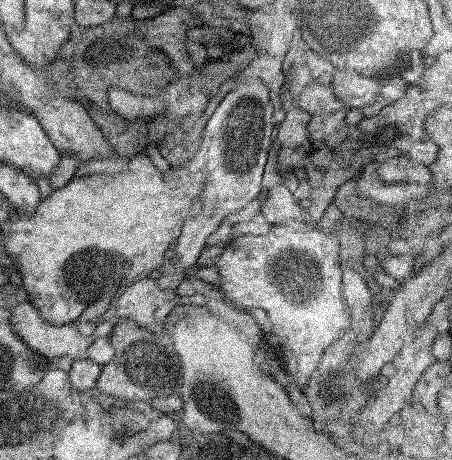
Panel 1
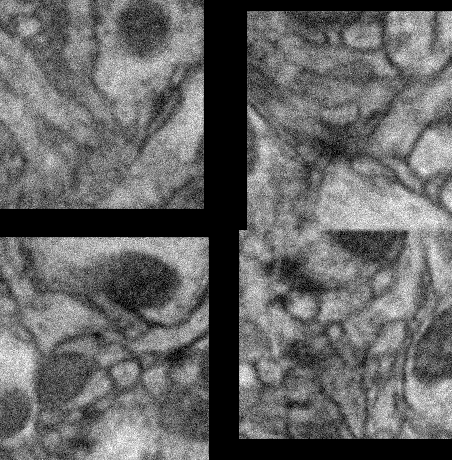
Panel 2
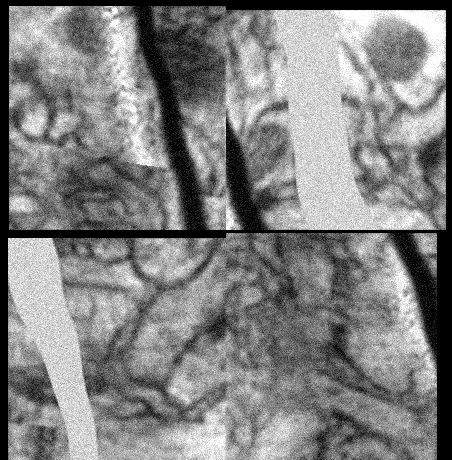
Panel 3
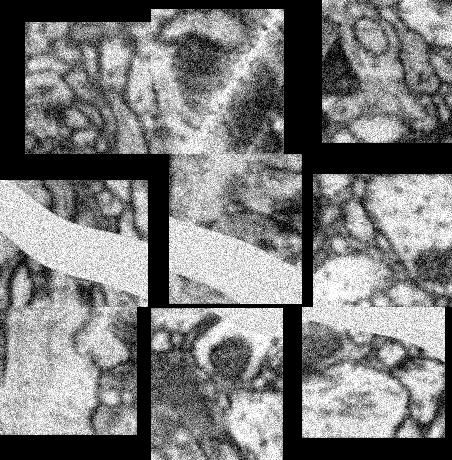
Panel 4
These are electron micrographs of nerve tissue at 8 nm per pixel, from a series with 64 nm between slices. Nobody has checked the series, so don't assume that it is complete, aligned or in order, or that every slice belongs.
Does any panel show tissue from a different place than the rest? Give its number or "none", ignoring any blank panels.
none

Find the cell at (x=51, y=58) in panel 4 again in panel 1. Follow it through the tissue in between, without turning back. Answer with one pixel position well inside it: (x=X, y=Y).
(x=445, y=39)

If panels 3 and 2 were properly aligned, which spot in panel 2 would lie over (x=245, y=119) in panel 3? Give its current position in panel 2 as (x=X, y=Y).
(x=42, y=347)

